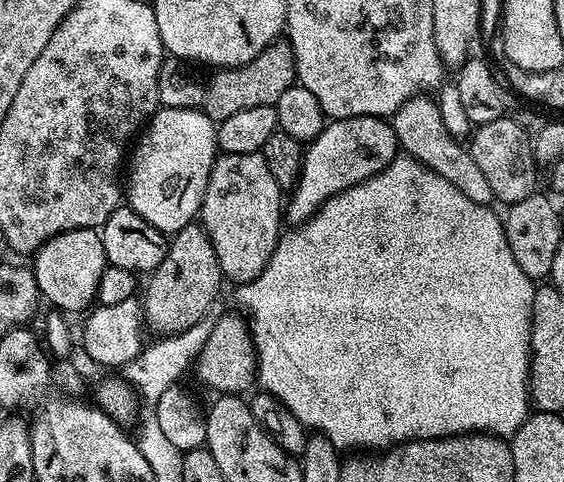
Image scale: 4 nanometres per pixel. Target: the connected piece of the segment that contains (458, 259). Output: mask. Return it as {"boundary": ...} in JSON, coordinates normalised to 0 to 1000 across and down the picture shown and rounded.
{"boundary":[[[707,320],[693,334],[684,349],[672,361],[637,378],[629,386],[612,390],[601,402],[594,402],[583,415],[576,417],[539,465],[520,469],[500,488],[491,500],[488,519],[473,544],[473,552],[450,581],[440,589],[426,591],[418,600],[420,614],[434,635],[440,662],[445,666],[449,685],[449,714],[456,722],[456,768],[459,774],[459,797],[472,813],[482,815],[537,876],[543,890],[560,892],[567,902],[580,907],[596,929],[612,934],[612,929],[642,932],[642,923],[661,925],[665,934],[677,932],[681,925],[711,921],[727,913],[780,913],[785,905],[805,905],[809,900],[830,900],[835,896],[865,896],[890,909],[908,907],[917,886],[931,873],[931,865],[940,861],[941,832],[938,828],[938,695],[945,691],[945,608],[949,604],[947,583],[938,579],[927,560],[920,560],[920,544],[913,544],[913,527],[906,527],[906,510],[899,502],[895,467],[887,446],[874,442],[876,434],[863,423],[835,419],[821,394],[807,394],[793,369],[778,369],[771,353],[750,344],[732,324]]]}

